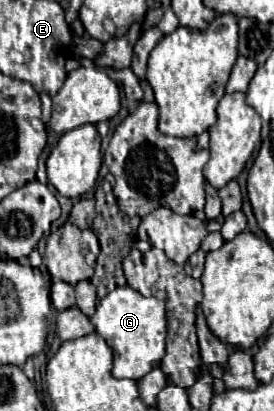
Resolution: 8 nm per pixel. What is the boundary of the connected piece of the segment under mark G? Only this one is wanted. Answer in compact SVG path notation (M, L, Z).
M129 285L115 287L97 303L97 313L91 317L95 331L113 349L113 375L117 379L139 381L155 369L165 355L165 303L155 297L143 297Z

